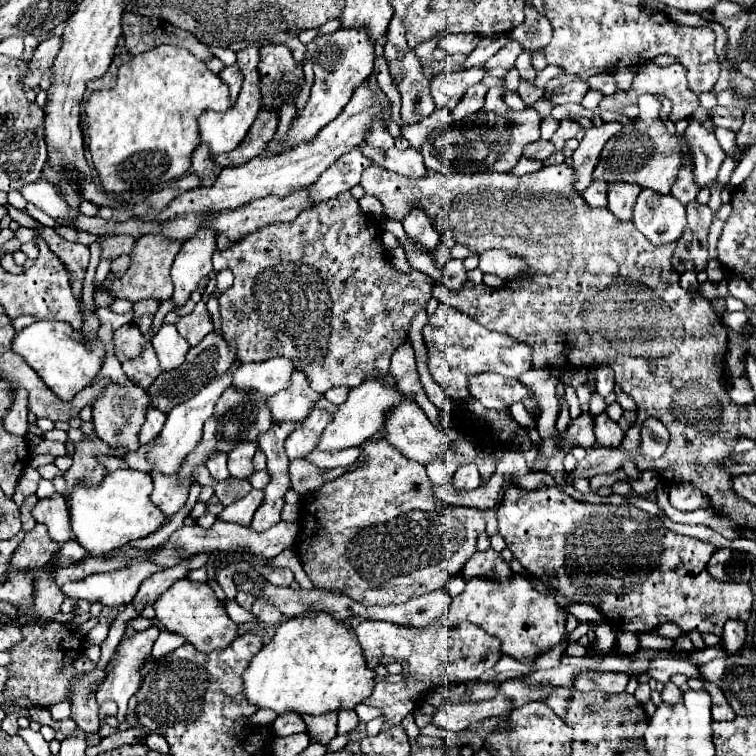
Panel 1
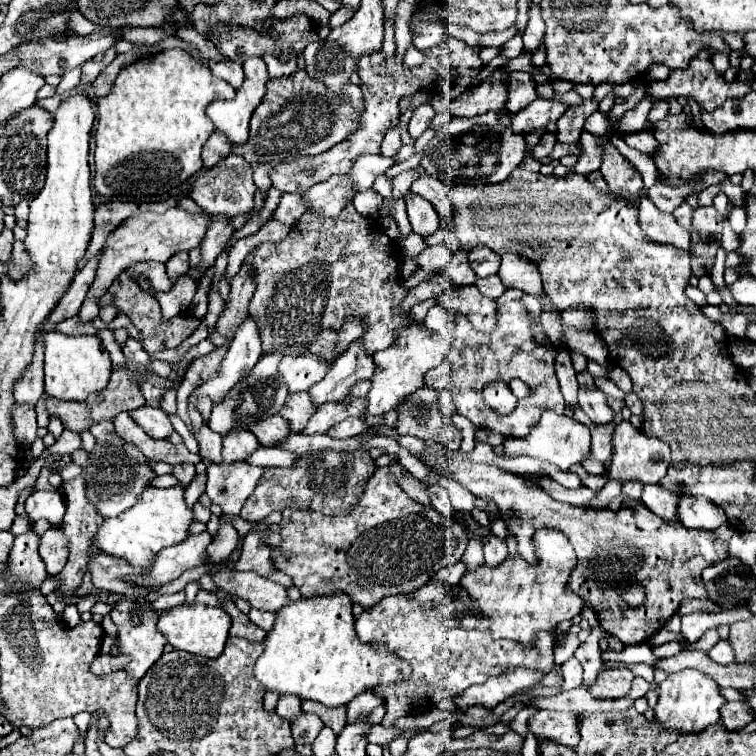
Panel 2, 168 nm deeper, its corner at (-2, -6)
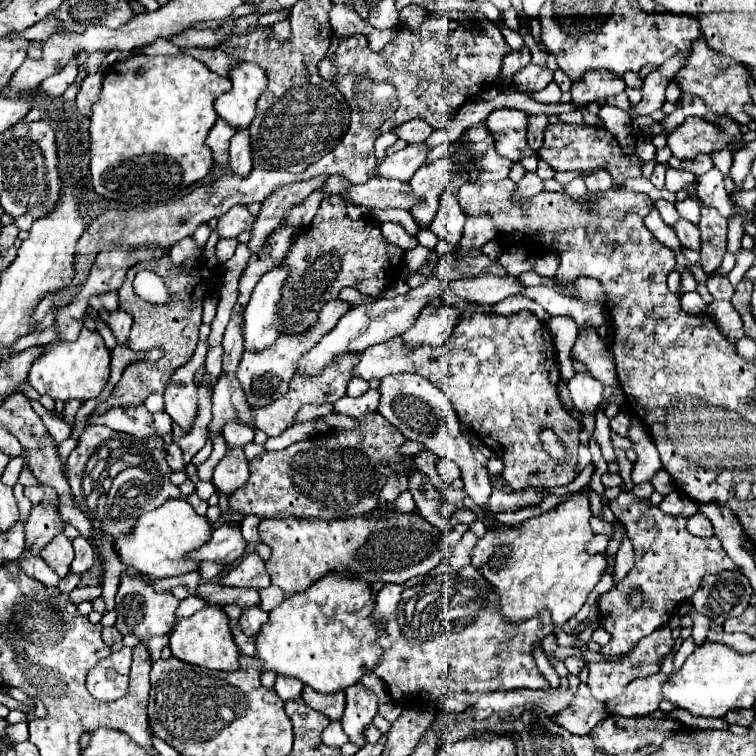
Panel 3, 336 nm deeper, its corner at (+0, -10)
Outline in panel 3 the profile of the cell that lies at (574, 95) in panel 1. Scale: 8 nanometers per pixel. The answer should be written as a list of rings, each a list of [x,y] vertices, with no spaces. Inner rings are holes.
[[[500,108],[488,116],[486,126],[496,140],[496,152],[500,156],[506,156],[516,162],[524,156],[534,154],[534,150],[528,146],[526,140],[526,132],[528,132],[526,128],[530,116],[532,114],[516,108]]]

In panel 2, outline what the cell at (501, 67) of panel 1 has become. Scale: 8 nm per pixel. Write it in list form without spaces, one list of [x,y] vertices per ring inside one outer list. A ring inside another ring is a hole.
[[[532,4],[530,20],[524,30],[524,52],[536,52],[542,46],[542,36],[544,36],[544,20],[540,16],[540,6]]]

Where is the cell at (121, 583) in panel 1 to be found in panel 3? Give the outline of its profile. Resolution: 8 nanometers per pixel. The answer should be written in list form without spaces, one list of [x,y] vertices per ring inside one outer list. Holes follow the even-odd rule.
[[[222,524],[212,532],[212,538],[198,550],[188,552],[184,558],[194,562],[218,562],[218,564],[234,564],[246,548],[246,542],[240,534],[238,526]]]

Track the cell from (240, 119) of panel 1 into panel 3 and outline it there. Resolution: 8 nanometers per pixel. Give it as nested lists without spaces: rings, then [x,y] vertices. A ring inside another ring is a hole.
[[[240,62],[230,72],[230,82],[230,92],[214,102],[214,110],[222,120],[232,124],[234,130],[244,130],[252,124],[256,102],[264,88],[268,88],[268,80],[258,64]]]

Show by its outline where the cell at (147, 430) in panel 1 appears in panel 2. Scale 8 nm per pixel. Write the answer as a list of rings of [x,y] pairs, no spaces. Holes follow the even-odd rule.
[[[142,406],[138,410],[130,410],[128,414],[152,438],[168,438],[174,432],[168,414],[160,408]]]

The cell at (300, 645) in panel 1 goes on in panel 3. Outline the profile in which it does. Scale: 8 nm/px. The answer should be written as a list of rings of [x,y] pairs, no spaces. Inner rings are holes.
[[[336,574],[320,578],[316,584],[312,584],[312,588],[286,598],[270,612],[270,620],[256,636],[256,658],[262,662],[262,672],[272,670],[276,676],[296,678],[320,694],[342,692],[352,684],[358,684],[364,674],[374,670],[382,656],[382,648],[376,642],[380,628],[370,620],[372,608],[374,596],[368,584],[360,584],[360,580],[352,578],[340,578]]]

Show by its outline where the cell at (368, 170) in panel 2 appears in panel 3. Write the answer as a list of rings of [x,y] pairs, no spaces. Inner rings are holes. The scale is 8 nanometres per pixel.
[[[408,144],[404,150],[386,156],[382,162],[376,164],[374,172],[376,178],[394,178],[394,180],[404,180],[408,182],[416,168],[424,164],[428,148],[424,144]]]

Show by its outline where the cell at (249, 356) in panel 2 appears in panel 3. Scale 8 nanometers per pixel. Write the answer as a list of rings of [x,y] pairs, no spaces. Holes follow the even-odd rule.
[[[272,268],[256,284],[248,308],[244,310],[242,324],[244,350],[252,352],[266,350],[278,338],[282,322],[276,318],[276,304],[280,300],[286,276],[288,276],[286,268]]]

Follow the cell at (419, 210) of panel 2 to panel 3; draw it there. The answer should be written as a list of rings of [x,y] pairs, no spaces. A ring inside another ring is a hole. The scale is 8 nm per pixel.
[[[440,158],[434,164],[422,166],[408,182],[412,188],[412,194],[416,196],[416,204],[410,208],[410,214],[422,228],[432,224],[432,220],[438,212],[440,192],[448,184],[448,176],[444,174],[444,166],[442,166],[444,160],[446,158]]]

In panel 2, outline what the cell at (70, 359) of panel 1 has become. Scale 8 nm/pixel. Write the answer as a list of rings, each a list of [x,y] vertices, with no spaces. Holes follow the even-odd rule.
[[[46,332],[44,348],[44,392],[50,398],[82,402],[92,392],[100,392],[106,388],[112,374],[112,362],[98,336],[66,336],[60,332]]]

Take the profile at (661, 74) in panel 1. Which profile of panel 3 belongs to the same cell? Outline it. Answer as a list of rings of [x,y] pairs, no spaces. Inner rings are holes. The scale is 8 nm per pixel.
[[[704,38],[692,42],[692,52],[686,66],[674,76],[674,82],[680,86],[682,92],[700,96],[712,112],[726,114],[734,118],[734,122],[738,122],[740,126],[748,126],[752,122],[752,116],[746,112],[746,106],[750,104],[748,80],[750,74],[746,68],[740,68],[736,60],[728,60],[728,56],[720,56],[720,52],[712,52]]]

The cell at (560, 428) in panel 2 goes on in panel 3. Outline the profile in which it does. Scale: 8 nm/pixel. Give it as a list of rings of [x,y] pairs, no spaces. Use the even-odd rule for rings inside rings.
[[[544,428],[544,432],[540,432],[540,440],[544,440],[544,450],[554,458],[554,460],[562,460],[564,458],[564,444],[560,444],[560,436],[556,436],[556,432],[552,432],[552,428]]]

